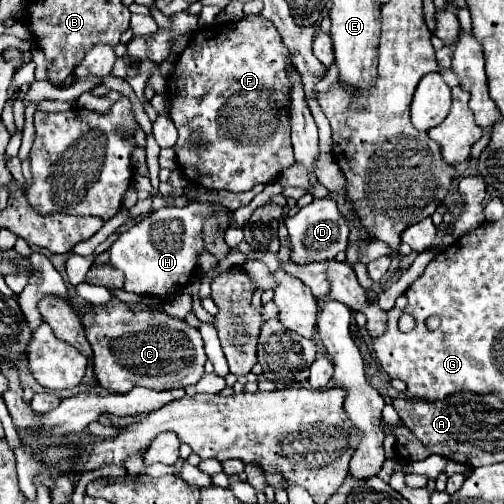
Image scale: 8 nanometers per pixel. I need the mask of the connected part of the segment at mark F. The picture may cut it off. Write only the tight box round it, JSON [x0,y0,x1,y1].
[169,16,293,192]

